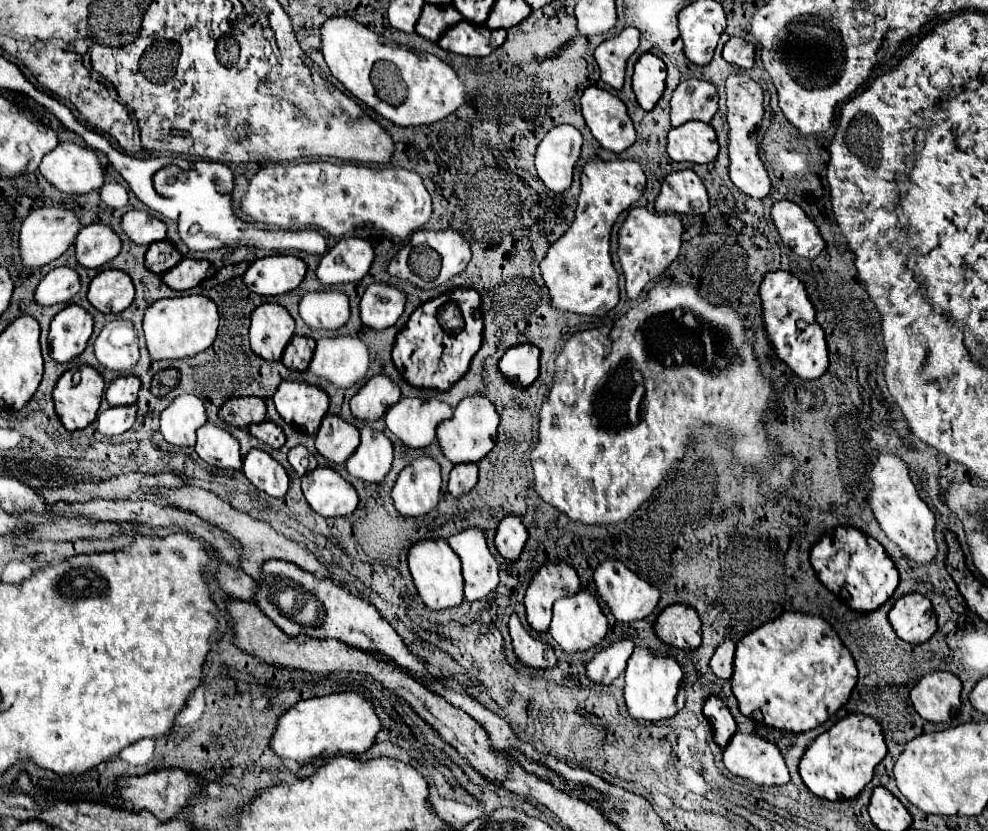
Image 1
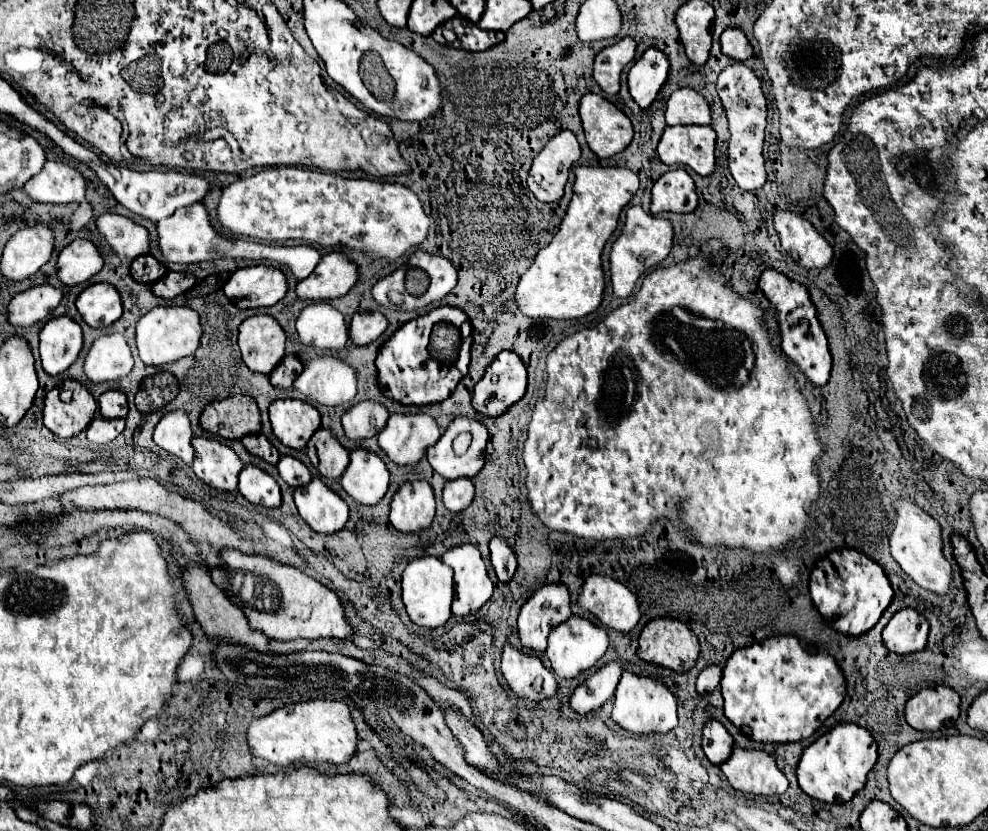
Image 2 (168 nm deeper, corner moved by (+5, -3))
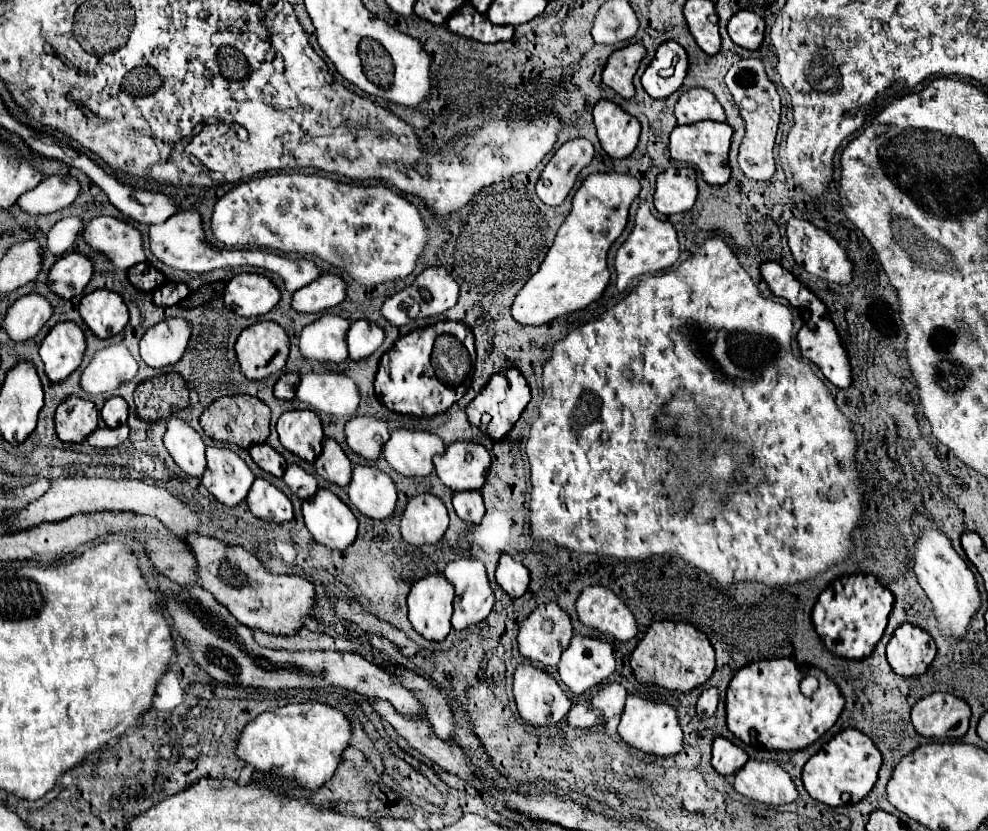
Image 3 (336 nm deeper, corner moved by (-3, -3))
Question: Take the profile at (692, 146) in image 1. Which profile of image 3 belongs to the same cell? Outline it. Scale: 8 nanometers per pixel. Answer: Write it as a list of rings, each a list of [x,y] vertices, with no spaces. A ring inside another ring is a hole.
[[[711,120],[687,124],[687,126],[677,126],[671,132],[671,142],[669,142],[671,158],[677,162],[687,162],[687,164],[697,166],[707,184],[725,184],[731,174],[729,164],[727,164],[731,134],[733,134],[733,128],[729,124],[717,124]]]

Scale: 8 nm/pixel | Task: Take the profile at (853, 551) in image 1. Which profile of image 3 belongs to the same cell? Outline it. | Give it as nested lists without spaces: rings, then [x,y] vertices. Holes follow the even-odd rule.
[[[851,574],[835,578],[825,592],[819,594],[813,608],[813,624],[825,646],[845,658],[865,658],[873,652],[887,626],[895,596],[871,574]]]

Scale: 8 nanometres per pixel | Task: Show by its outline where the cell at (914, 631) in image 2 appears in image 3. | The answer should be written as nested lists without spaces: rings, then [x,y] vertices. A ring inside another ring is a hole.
[[[901,624],[887,644],[887,660],[901,676],[919,676],[935,658],[935,640],[927,630]]]

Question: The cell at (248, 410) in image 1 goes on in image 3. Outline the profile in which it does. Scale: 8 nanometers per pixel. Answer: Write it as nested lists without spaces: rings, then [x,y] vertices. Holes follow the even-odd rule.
[[[239,394],[239,396],[223,396],[215,400],[203,414],[201,414],[201,428],[213,440],[237,444],[239,448],[249,448],[253,444],[261,444],[269,436],[269,418],[271,410],[255,396]]]

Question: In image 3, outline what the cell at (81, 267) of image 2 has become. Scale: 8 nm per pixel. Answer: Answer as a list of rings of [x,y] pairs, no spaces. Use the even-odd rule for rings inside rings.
[[[69,252],[59,258],[49,272],[49,288],[61,298],[73,298],[83,292],[93,276],[93,262],[85,254]]]

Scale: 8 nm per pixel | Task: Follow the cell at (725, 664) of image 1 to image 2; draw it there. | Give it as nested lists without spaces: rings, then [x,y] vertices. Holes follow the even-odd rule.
[[[709,666],[709,670],[703,670],[697,678],[699,696],[703,696],[707,692],[713,692],[719,686],[719,680],[721,680],[721,670],[713,670],[713,666]]]

